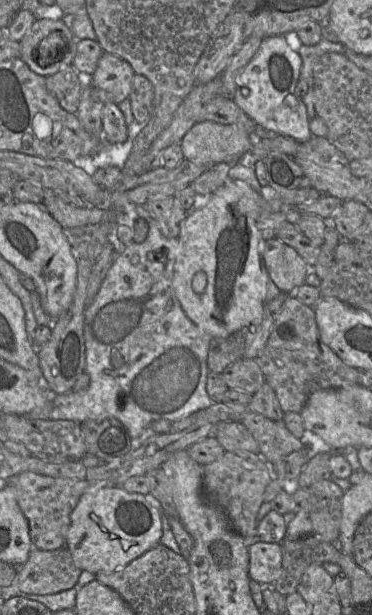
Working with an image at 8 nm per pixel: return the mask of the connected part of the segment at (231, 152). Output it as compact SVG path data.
M201 121L183 136L180 145L185 159L215 165L238 162L252 142L250 135L236 125Z

